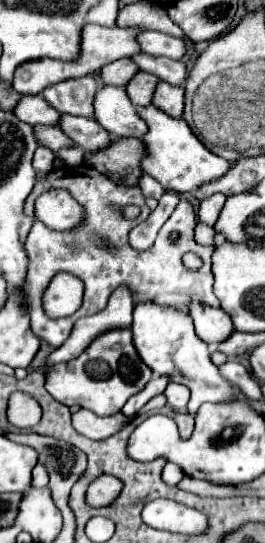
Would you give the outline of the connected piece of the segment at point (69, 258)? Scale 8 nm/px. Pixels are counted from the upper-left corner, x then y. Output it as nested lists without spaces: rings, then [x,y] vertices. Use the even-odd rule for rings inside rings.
[[[85,164],[61,166],[45,174],[35,184],[33,192],[25,200],[27,214],[33,214],[31,208],[33,208],[35,198],[49,188],[69,190],[71,196],[87,212],[87,224],[81,228],[81,232],[51,232],[45,224],[35,220],[25,240],[25,250],[31,262],[27,270],[27,298],[31,304],[31,330],[35,332],[35,336],[45,340],[49,346],[59,348],[67,340],[75,320],[79,320],[81,316],[91,316],[91,314],[101,312],[107,306],[107,300],[117,286],[127,286],[135,302],[155,302],[159,306],[169,306],[179,312],[181,310],[189,312],[191,302],[221,308],[219,300],[215,300],[215,294],[213,294],[213,274],[211,274],[211,256],[215,252],[215,246],[199,246],[193,240],[193,228],[197,220],[195,220],[195,212],[189,200],[185,198],[179,200],[175,212],[163,224],[161,234],[157,236],[157,242],[149,250],[139,252],[131,248],[127,242],[127,234],[135,228],[135,224],[139,224],[141,220],[149,216],[146,199],[143,198],[137,186],[115,184],[107,180],[103,174],[95,172],[93,168],[87,168]],[[129,204],[135,204],[141,208],[141,216],[137,216],[135,220],[127,220],[123,216],[123,208]],[[171,234],[179,234],[179,238],[171,240]],[[101,244],[109,244],[111,248],[101,248]],[[187,252],[195,252],[203,260],[201,268],[209,268],[209,270],[185,268],[181,258]],[[59,272],[73,272],[73,276],[83,280],[85,296],[83,296],[81,308],[75,314],[65,316],[65,318],[49,318],[43,310],[43,294],[49,282],[53,280],[53,276]]]

